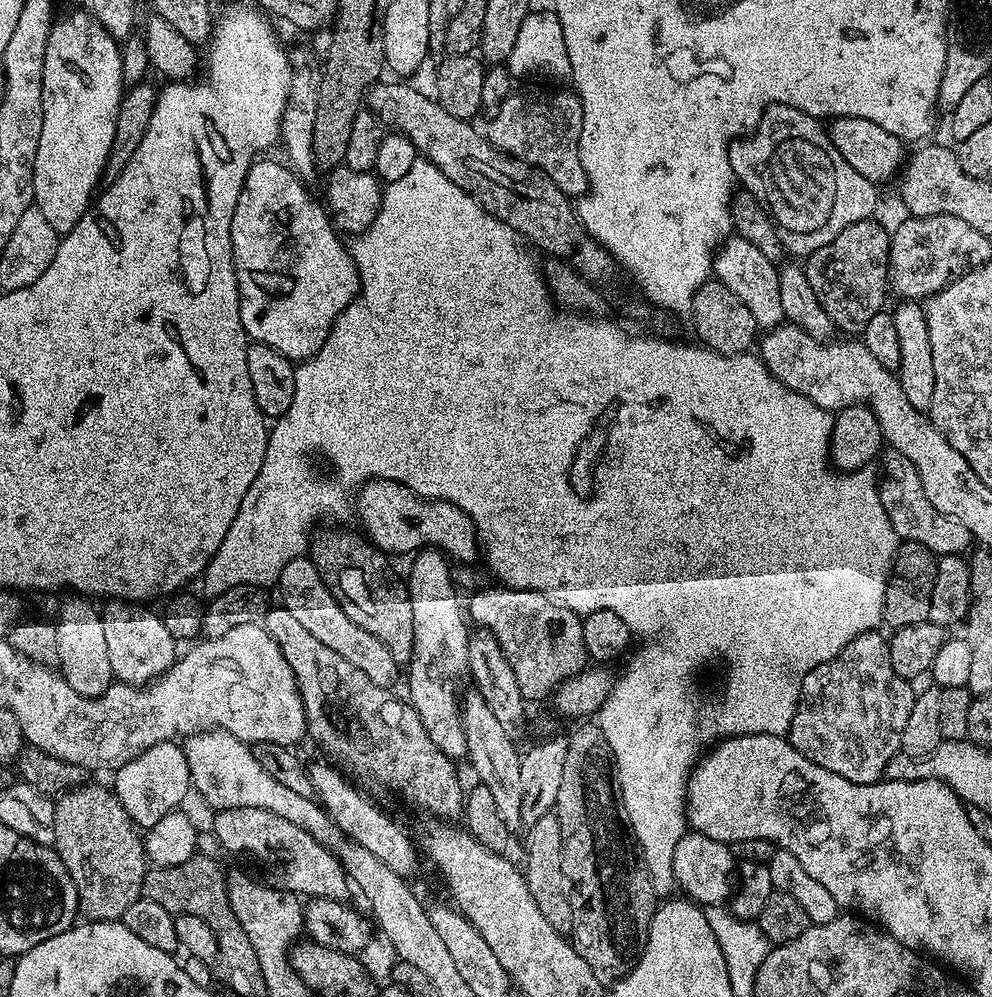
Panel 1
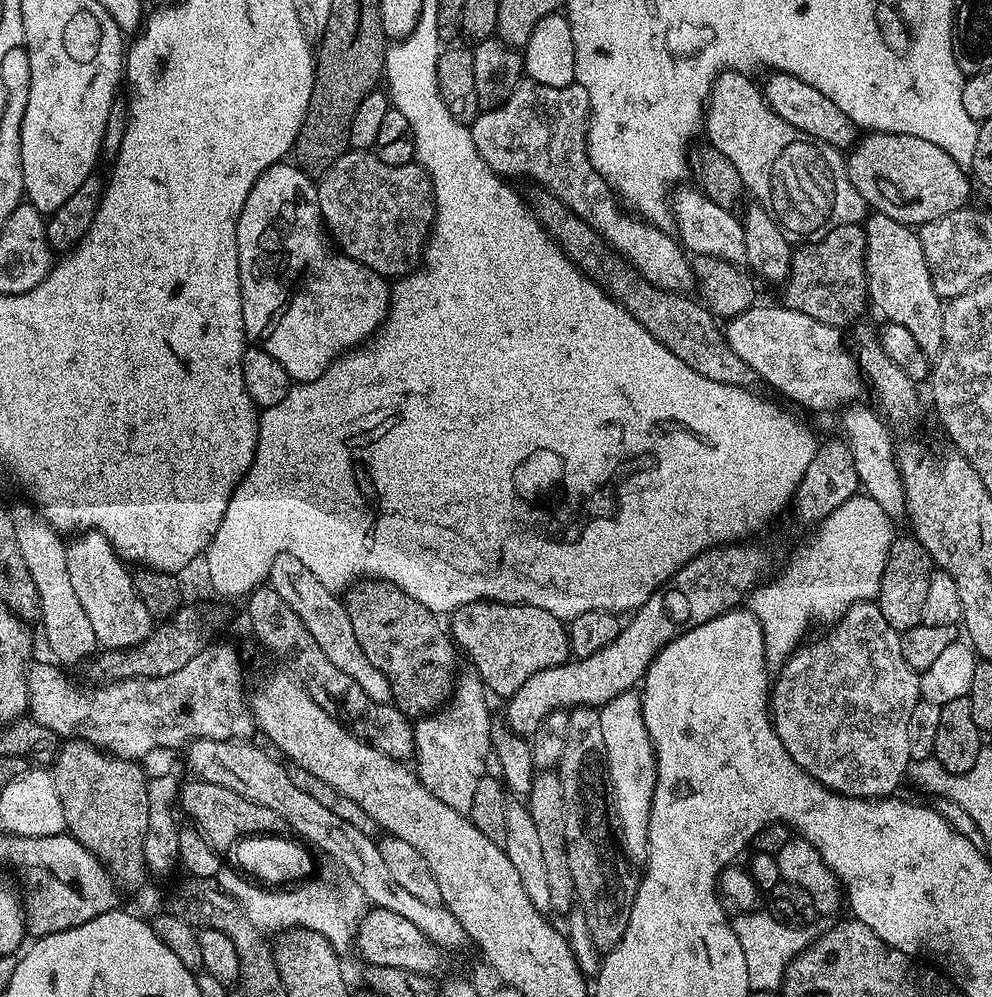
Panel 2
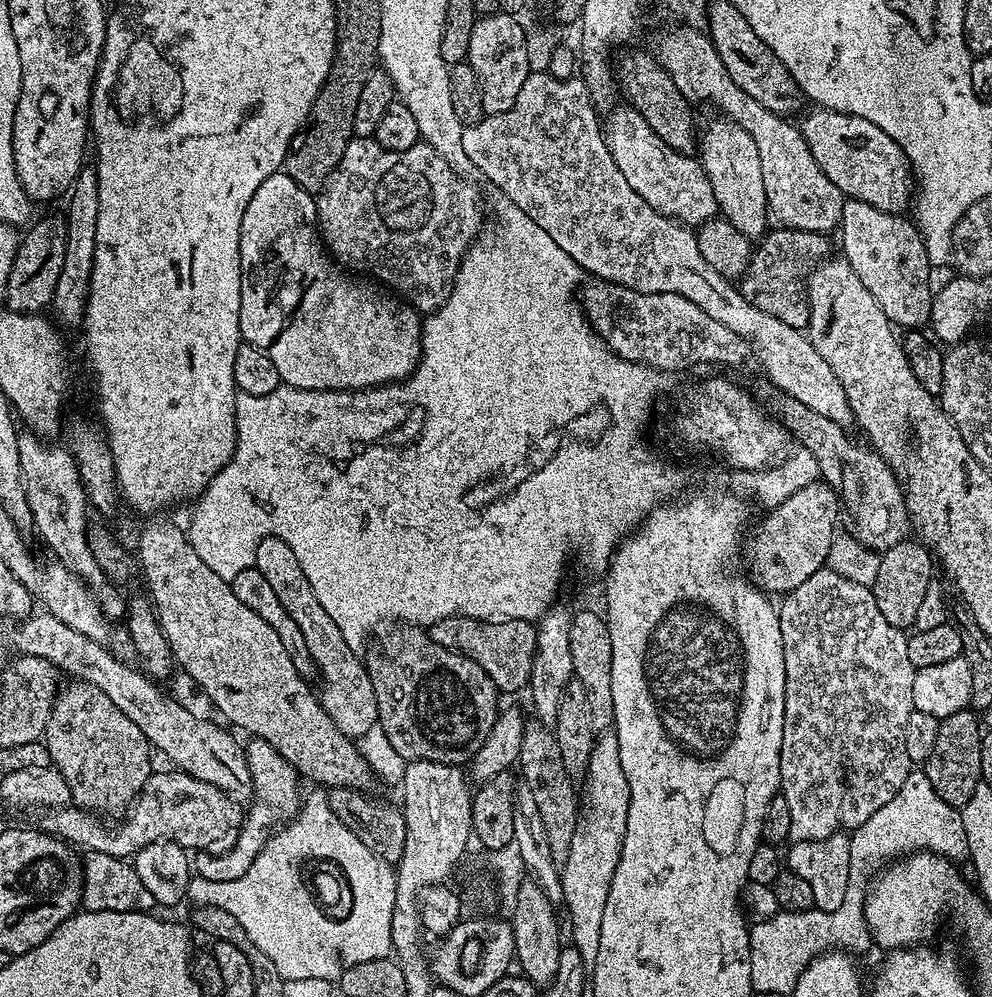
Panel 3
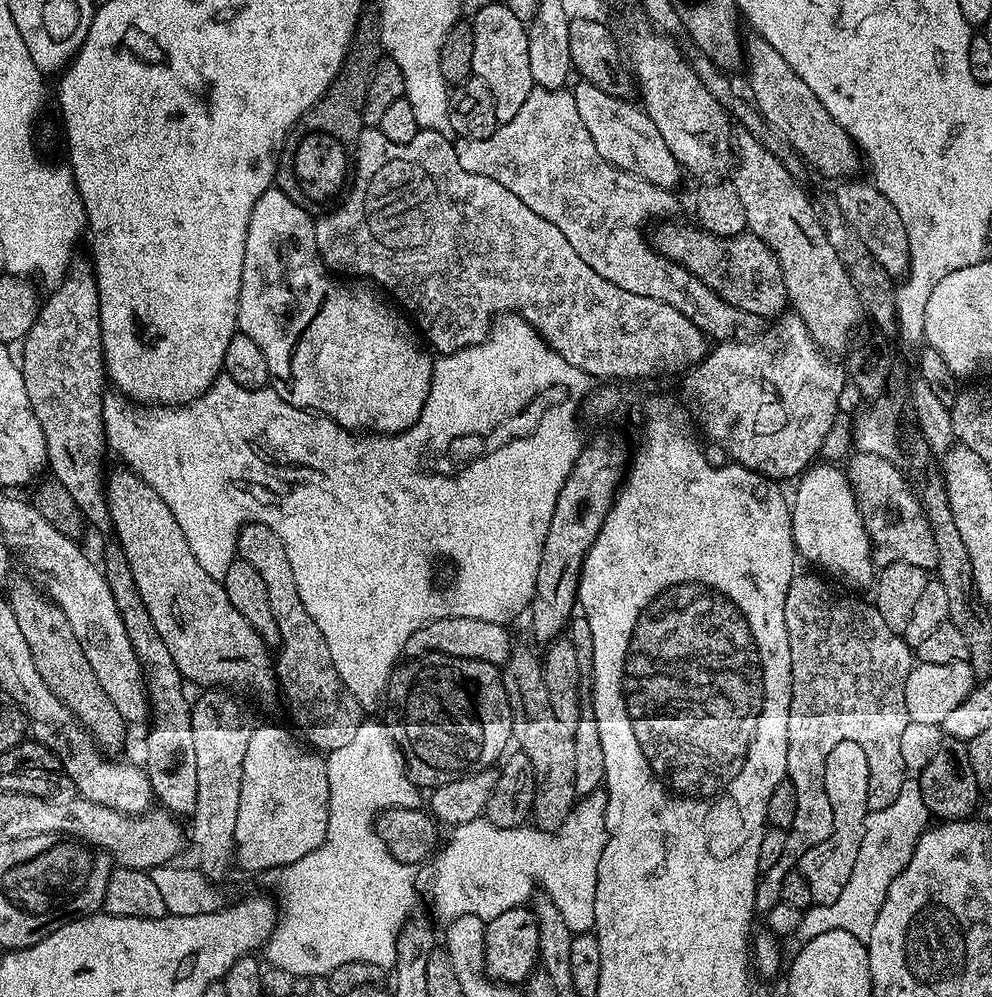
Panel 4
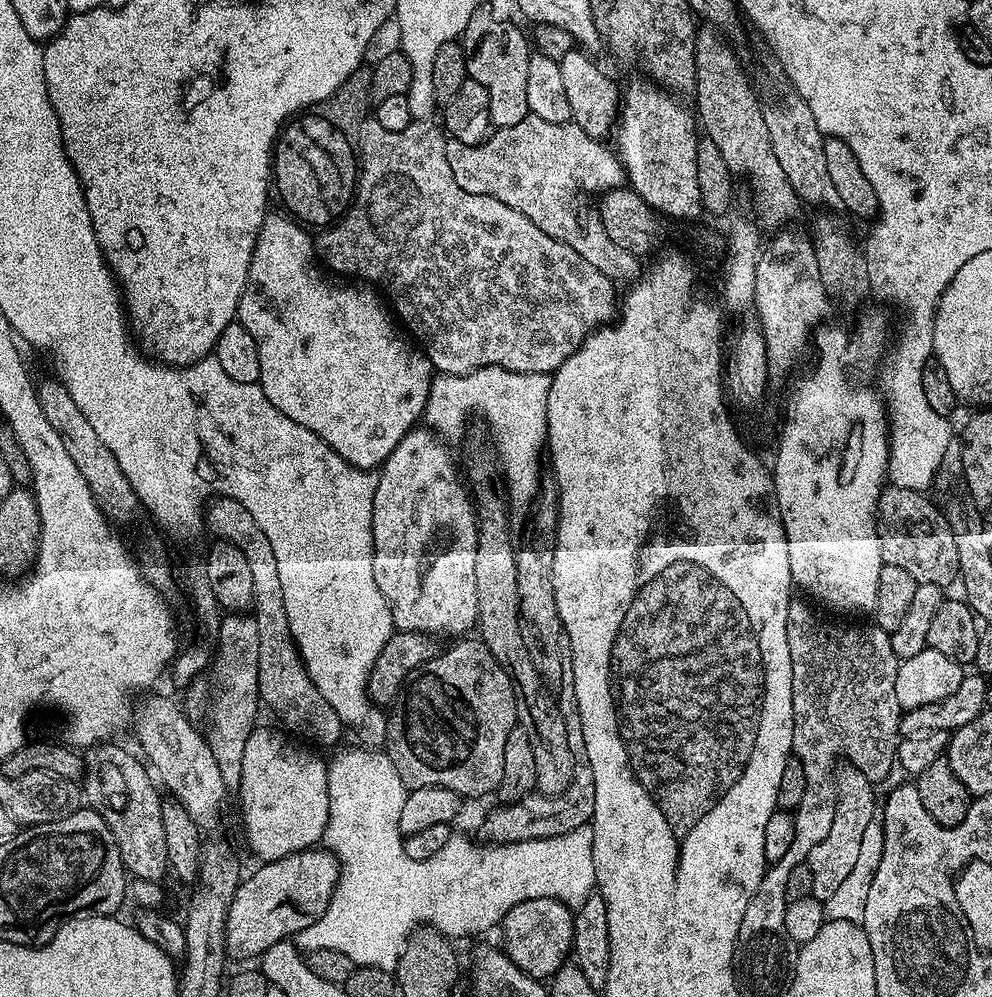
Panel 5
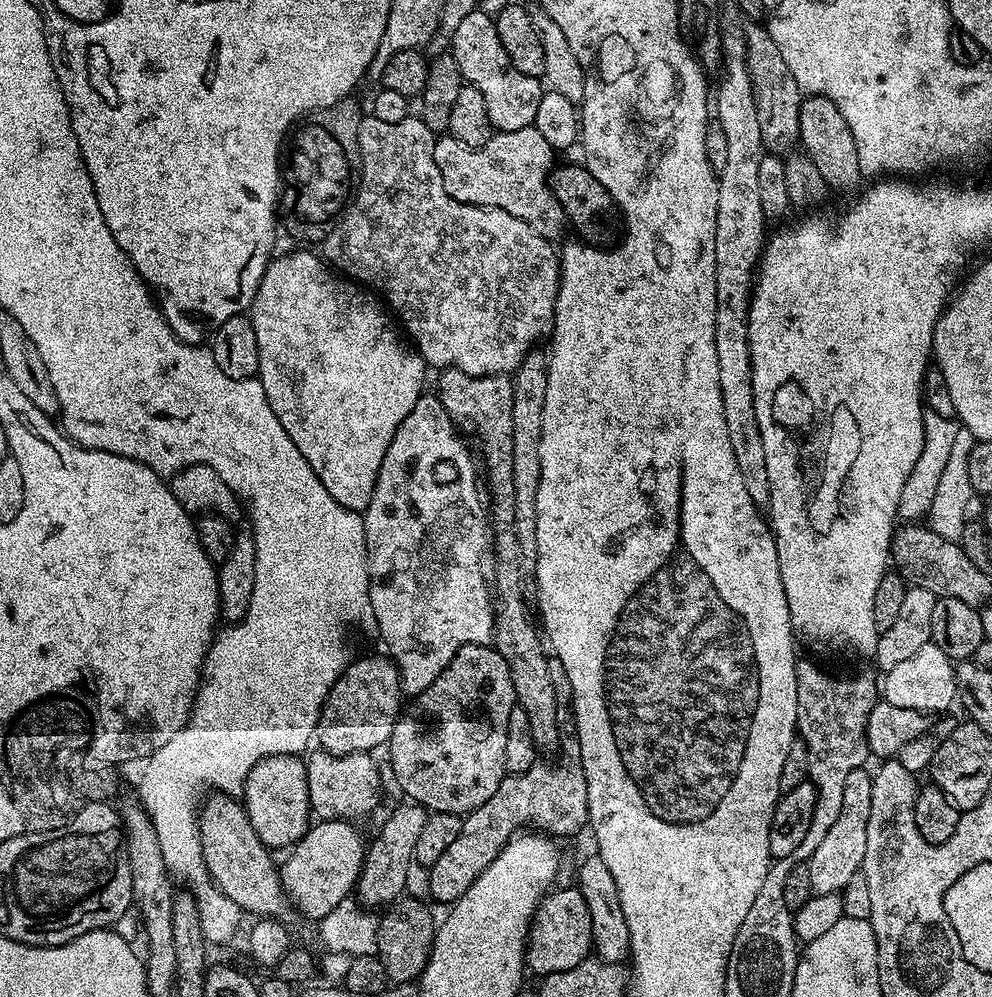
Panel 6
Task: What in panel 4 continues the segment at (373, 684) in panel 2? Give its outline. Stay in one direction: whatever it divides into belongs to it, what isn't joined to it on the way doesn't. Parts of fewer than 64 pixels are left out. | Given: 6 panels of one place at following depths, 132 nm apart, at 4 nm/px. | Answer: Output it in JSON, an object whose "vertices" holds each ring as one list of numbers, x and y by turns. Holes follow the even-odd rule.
{"vertices":[[245,524,236,539,236,554,258,570,266,586,266,595,270,597,270,614,274,614,280,635,280,653,274,656,275,676,279,691,282,694,284,691,284,700,292,711,292,720,300,727,299,735,320,754,339,750,354,739,362,723,362,709,342,678,338,678,330,650,314,618,306,614,302,590,294,582,294,566,290,566,290,554,286,554,282,538,278,538,270,526]]}

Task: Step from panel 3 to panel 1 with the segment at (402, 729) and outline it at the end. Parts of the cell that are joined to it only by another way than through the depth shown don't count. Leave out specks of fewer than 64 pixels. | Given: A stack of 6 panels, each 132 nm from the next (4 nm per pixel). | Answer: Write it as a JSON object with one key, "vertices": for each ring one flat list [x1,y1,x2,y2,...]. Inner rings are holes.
{"vertices":[[359,531,356,532,324,532,320,537,313,539,310,544,310,559,320,570,320,577,326,586,336,595,337,600,344,605,348,616,362,630,370,630,392,654,397,662,404,662,411,657,414,640,414,617,411,602,408,598,408,585,402,576,392,569,393,561,379,548,374,547,372,541,365,538]]}

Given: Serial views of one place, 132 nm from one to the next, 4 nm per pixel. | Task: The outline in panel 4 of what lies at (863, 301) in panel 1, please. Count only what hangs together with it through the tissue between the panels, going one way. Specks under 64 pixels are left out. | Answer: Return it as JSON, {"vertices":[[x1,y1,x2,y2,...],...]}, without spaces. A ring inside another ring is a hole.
{"vertices":[[668,218,657,223,655,225,657,228,650,232,652,247,704,281,705,286,719,300,725,300,728,305,741,314,749,312,752,316,772,316,771,318,779,317,789,307,786,282,782,278,782,266,778,262,774,250,770,250,770,246,766,242,762,242,762,238,751,234,719,236,710,234,705,228,699,227,695,223,679,224,678,221,679,219,676,218]]}

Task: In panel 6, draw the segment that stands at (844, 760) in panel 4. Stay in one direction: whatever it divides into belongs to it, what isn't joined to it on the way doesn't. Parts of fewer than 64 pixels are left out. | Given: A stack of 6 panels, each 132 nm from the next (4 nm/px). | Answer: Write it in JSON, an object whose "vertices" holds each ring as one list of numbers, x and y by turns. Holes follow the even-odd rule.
{"vertices":[[864,768,846,774,846,786,842,786,842,806,834,826,826,834,818,850,806,861,810,870,810,886,818,895,843,893,850,878,861,875,866,858,866,825,870,823,870,794,872,776]]}

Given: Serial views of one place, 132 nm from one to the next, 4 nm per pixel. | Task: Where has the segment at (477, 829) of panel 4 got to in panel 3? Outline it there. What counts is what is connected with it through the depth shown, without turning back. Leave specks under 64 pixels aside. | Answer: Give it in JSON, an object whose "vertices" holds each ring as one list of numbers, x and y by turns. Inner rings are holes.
{"vertices":[[604,730,599,733,590,754,587,780,588,789,585,792,583,789,582,803,576,818,574,842,570,842,560,881,564,891,563,907,568,908,568,920,572,923,571,943,578,954,582,954,585,965,591,966,596,963,598,946,602,942,602,907,592,908,592,900,599,901,608,895,624,845,626,818,630,810,630,790,622,772,622,758,618,758,618,738,615,731]]}

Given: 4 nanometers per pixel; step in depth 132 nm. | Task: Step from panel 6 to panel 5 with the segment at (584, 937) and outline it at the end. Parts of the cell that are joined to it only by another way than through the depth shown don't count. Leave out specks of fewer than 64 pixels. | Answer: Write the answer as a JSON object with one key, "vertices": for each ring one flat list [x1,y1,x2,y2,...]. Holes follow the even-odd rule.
{"vertices":[[530,898,526,902,518,902,505,914,502,921,504,928,504,944,502,950,526,974,530,974,535,980,547,981,569,959,572,952,572,939,574,938,574,922,572,921,573,909,566,907,562,902,554,898]]}

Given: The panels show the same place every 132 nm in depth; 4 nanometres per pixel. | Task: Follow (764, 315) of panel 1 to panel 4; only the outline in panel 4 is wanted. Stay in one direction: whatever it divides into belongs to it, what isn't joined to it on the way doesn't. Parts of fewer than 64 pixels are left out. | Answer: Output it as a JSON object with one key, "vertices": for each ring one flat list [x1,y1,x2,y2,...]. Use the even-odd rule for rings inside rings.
{"vertices":[[580,80,577,85,577,88,571,89,574,106,578,106,582,126,586,126,590,139,594,141,594,150,598,150,598,154,602,154,602,158,606,158,606,162,610,162,616,168,626,170,646,182,654,182,654,186,675,189,680,176,682,177,682,165,674,158,674,154,670,154,670,146,666,146,658,126,654,126,654,122,650,122,643,107,637,106,635,103,632,105,631,99,606,94,602,90,598,90,598,86,594,86,589,80]]}

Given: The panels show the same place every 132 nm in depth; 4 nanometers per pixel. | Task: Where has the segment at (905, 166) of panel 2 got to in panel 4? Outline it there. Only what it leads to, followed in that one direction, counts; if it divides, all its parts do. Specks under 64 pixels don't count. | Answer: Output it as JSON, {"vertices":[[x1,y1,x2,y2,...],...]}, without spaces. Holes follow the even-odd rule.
{"vertices":[[755,34,749,35,743,41,742,47,746,57,746,73,748,72,748,88,752,91,750,97,765,125,772,128,812,167,817,168,824,176,835,178,852,178,862,168,862,153,856,143,846,134,834,118,830,118,830,110,818,102,818,94,794,74,790,62,766,42,766,38]]}

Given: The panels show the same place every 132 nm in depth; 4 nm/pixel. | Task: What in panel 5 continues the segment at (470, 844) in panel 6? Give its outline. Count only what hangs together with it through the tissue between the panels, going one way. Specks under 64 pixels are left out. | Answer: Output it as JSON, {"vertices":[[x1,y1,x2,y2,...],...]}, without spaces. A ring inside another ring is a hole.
{"vertices":[[579,730,571,733,574,758,574,778,568,789,557,796,529,794,520,800,501,803,480,824,479,839,493,844,513,844,522,840,538,838,554,838,562,834,570,834,570,830,578,830,589,823,594,814,594,774,590,766,590,758,586,754,584,735]]}

